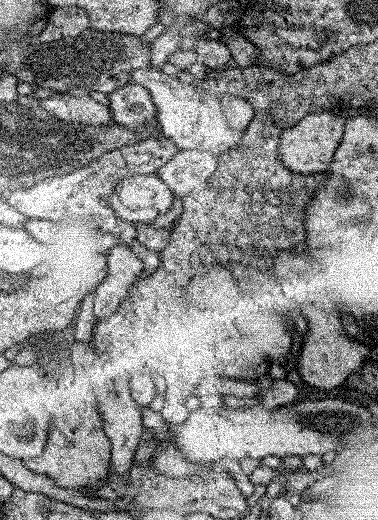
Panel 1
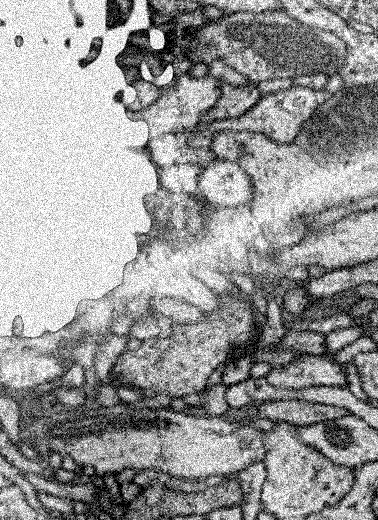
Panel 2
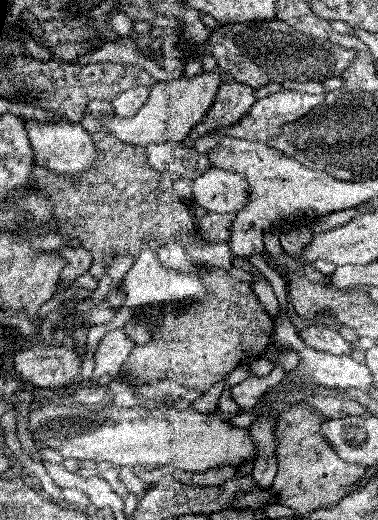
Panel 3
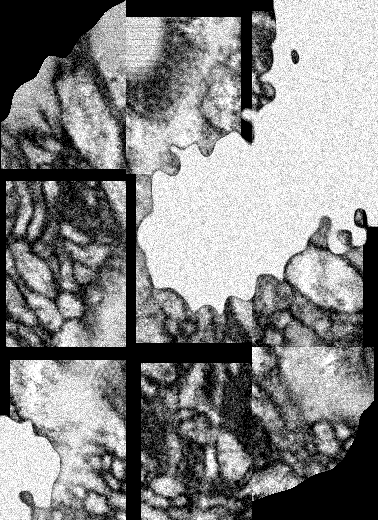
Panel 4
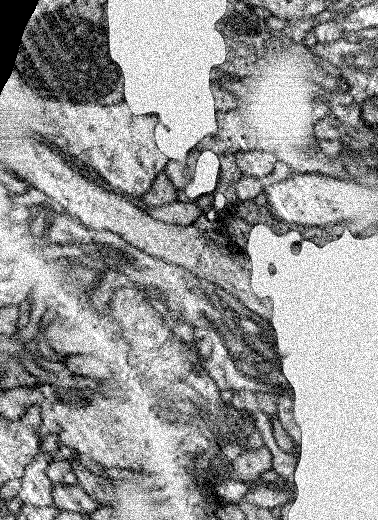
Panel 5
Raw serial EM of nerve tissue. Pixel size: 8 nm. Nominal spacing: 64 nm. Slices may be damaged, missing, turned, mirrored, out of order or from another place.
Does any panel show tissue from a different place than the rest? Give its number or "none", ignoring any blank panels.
none

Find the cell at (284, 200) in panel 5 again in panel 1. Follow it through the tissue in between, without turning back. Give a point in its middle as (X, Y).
(309, 148)

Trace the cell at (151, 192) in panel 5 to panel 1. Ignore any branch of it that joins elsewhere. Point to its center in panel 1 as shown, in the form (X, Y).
(153, 238)

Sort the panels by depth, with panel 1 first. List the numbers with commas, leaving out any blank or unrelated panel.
1, 3, 2, 4, 5

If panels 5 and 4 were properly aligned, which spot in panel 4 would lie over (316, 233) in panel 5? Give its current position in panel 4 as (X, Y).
(306, 308)

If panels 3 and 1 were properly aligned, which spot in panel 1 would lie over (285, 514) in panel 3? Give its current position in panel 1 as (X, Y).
(101, 509)

